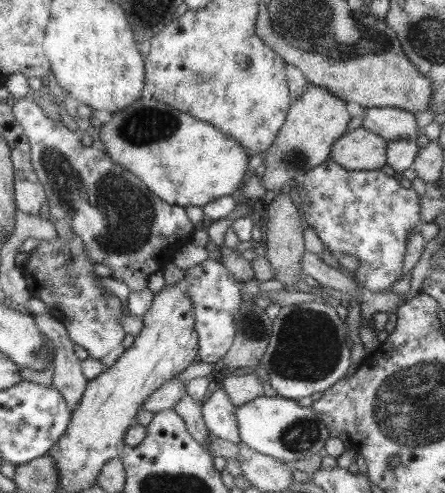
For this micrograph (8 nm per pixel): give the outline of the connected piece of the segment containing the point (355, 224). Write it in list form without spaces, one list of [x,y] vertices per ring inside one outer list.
[[[328,158],[305,174],[303,190],[296,202],[300,206],[305,225],[316,232],[337,260],[344,253],[359,261],[354,280],[372,292],[392,290],[392,283],[402,280],[404,255],[411,232],[421,225],[420,195],[414,189],[406,189],[400,181],[381,169],[371,171],[346,170],[334,159]]]

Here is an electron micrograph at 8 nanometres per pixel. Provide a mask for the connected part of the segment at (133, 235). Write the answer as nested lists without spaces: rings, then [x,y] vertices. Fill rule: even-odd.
[[[26,96],[16,100],[13,114],[21,122],[32,147],[32,165],[45,186],[50,218],[60,238],[77,237],[86,255],[112,270],[110,278],[128,285],[130,292],[148,288],[150,275],[163,270],[174,254],[192,239],[195,225],[184,207],[157,198],[128,169],[114,163],[102,150],[83,142],[80,132],[56,125]]]

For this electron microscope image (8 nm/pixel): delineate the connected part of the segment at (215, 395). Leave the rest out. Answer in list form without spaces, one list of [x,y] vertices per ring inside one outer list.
[[[224,388],[214,391],[208,400],[202,403],[201,411],[205,425],[211,434],[238,445],[241,438],[236,407]]]

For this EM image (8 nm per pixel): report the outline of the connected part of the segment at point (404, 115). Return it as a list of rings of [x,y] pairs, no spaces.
[[[367,107],[362,113],[360,126],[387,141],[418,138],[418,122],[414,113],[392,107]]]

